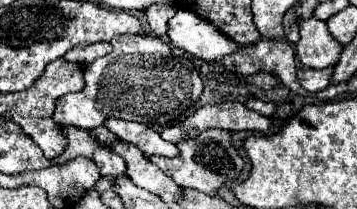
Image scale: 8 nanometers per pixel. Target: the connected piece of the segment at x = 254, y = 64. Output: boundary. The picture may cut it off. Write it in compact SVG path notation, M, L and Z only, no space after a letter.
M260 40L258 44L242 46L240 52L226 56L220 64L236 74L250 76L260 70L274 72L282 78L284 86L292 92L308 96L308 92L296 82L296 66L294 66L294 50L286 40Z

